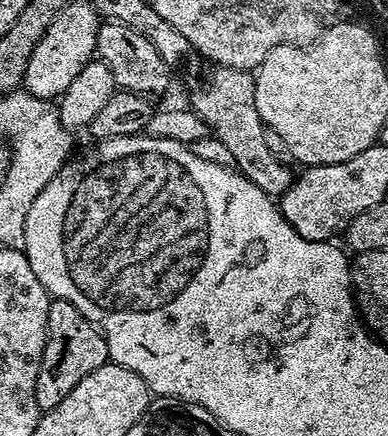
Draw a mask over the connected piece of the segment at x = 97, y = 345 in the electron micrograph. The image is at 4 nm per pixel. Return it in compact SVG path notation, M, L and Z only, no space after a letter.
M54 298L48 308L48 324L46 325L46 343L44 356L40 360L40 372L36 376L36 404L39 411L45 412L56 408L88 372L96 372L108 361L110 353L106 347L106 335L94 326L76 308L76 304L68 304L68 300Z

